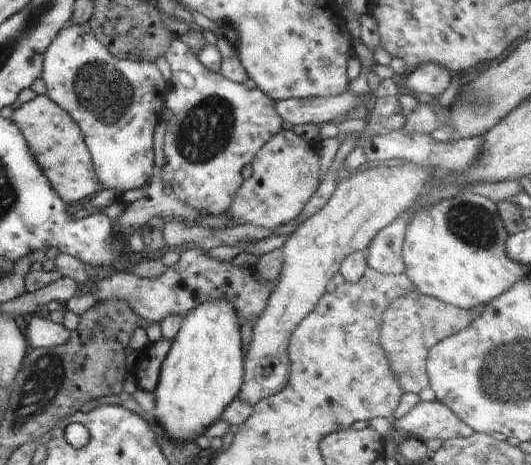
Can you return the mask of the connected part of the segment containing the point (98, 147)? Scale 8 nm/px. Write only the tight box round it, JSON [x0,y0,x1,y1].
[40,22,167,192]

